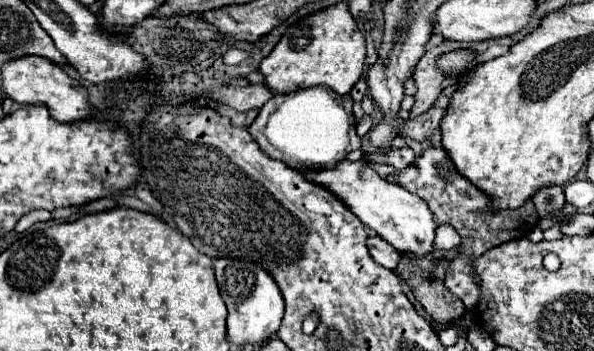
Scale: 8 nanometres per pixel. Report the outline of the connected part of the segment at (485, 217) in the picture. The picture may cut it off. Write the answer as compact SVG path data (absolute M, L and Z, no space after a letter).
M428 148L418 160L416 164L412 164L410 168L400 170L398 174L388 176L386 180L406 188L408 192L420 196L432 210L436 224L452 224L460 236L462 236L462 254L458 258L452 260L448 272L446 272L446 280L444 284L458 296L462 298L462 302L466 304L466 308L470 312L474 312L476 304L478 304L478 296L480 296L480 288L478 288L478 278L472 274L474 272L474 260L478 256L482 256L484 252L488 252L490 248L504 244L508 240L514 238L524 238L528 236L536 226L538 226L538 214L534 210L532 200L528 200L522 208L518 210L502 210L502 214L494 214L488 212L488 198L476 188L472 186L464 176L458 174L458 170L454 168L452 160L448 158L448 154L442 148Z

